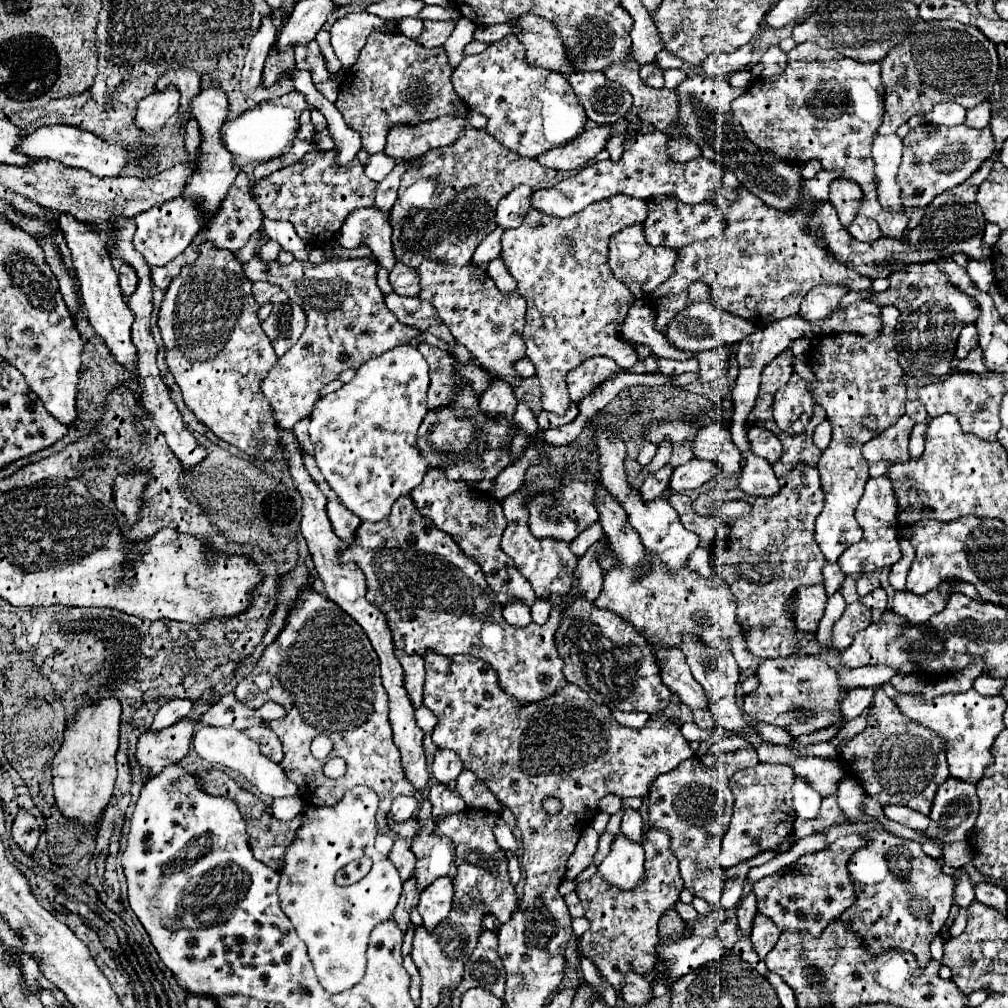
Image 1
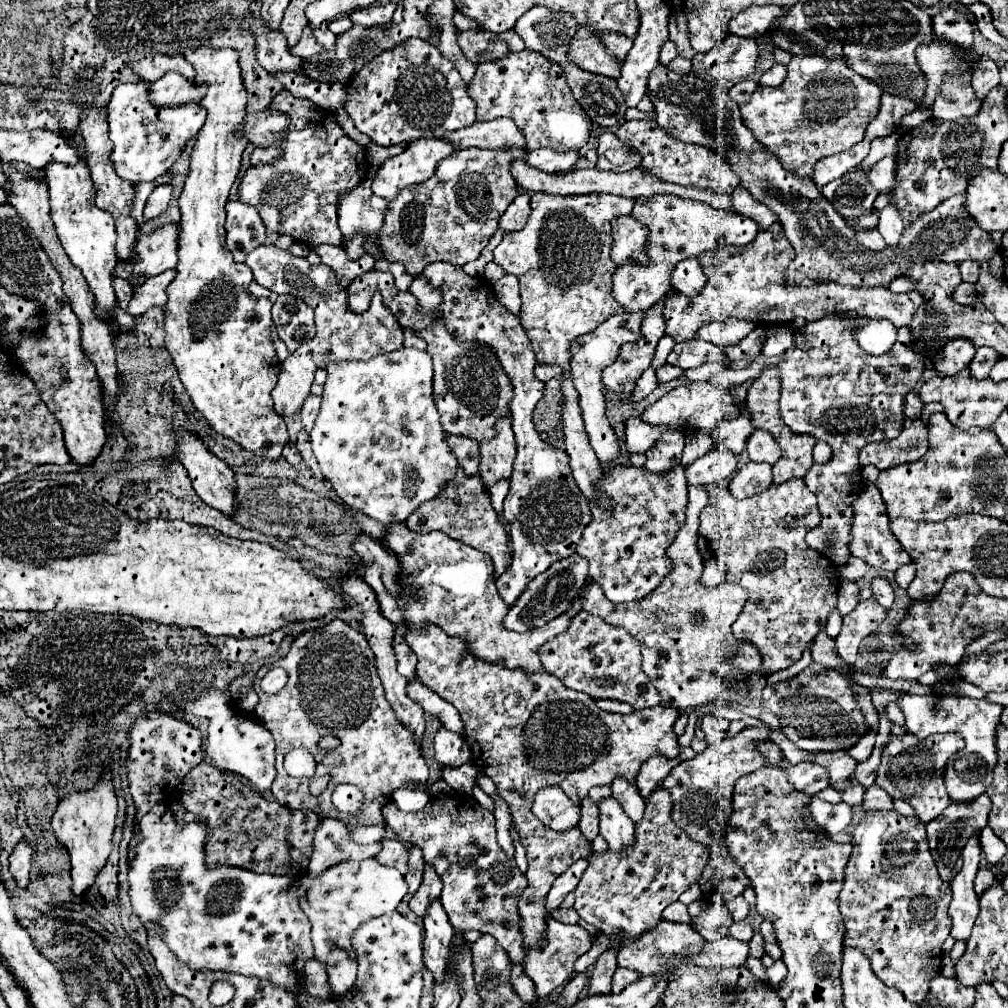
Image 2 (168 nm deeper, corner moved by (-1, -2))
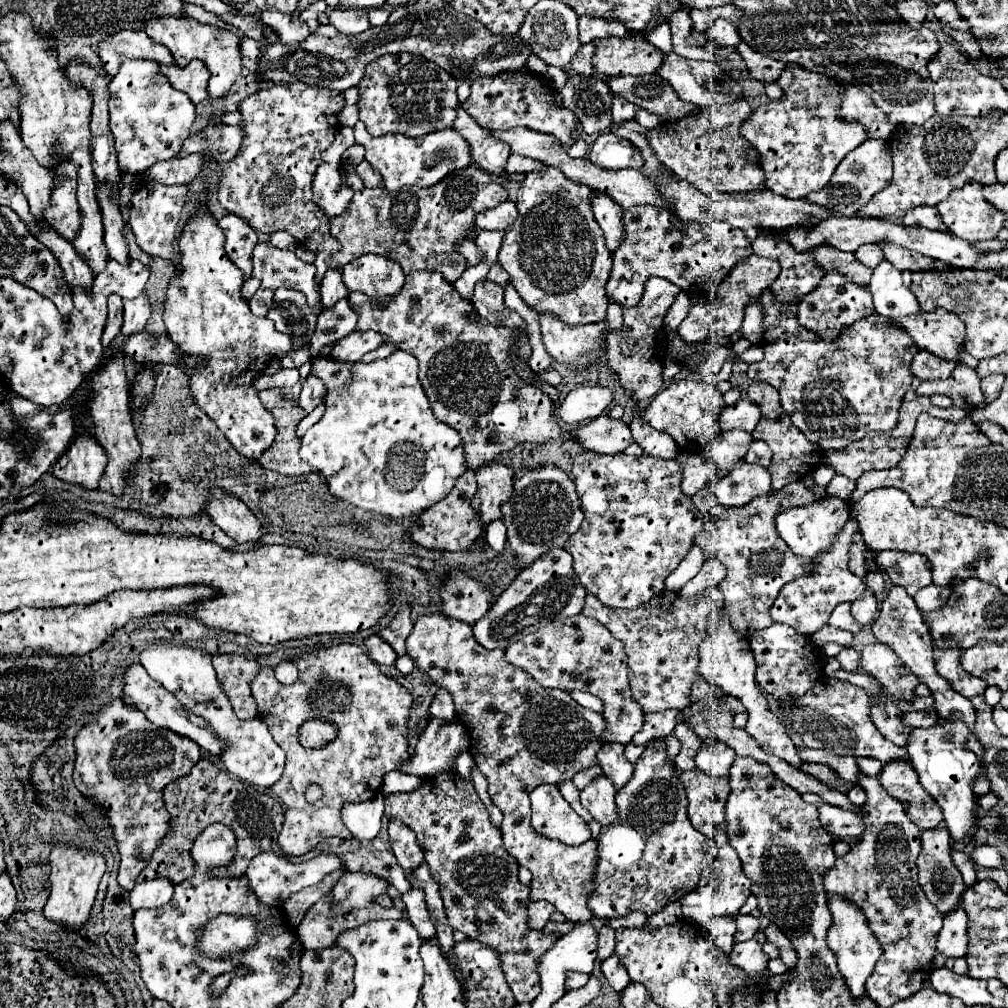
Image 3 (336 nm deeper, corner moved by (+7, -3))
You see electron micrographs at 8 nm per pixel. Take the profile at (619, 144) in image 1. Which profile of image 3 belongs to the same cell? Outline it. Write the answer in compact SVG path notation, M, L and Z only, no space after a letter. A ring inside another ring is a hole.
M611 131L597 137L591 145L589 159L605 169L641 169L645 163L639 149L631 141L617 137Z

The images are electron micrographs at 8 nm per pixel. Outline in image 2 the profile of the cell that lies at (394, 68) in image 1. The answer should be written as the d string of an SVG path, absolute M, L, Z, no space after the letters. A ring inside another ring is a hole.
M421 38L405 40L397 48L381 52L345 84L345 110L355 128L379 146L393 146L419 138L441 138L477 120L475 104L467 96L467 84L441 52ZM399 102L405 102L405 116Z

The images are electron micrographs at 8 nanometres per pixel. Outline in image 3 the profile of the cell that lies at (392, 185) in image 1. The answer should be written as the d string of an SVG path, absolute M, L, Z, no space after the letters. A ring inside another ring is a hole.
M357 121L355 129L355 141L361 143L367 153L365 159L371 163L373 169L381 171L385 189L397 191L403 185L419 185L419 187L431 187L445 175L465 169L465 139L455 129L441 129L437 133L427 133L425 137L405 137L403 133L387 133L381 137L373 137L367 133L365 125Z

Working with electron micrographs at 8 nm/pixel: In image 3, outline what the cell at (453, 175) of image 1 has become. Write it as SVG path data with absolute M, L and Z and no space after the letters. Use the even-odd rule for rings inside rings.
M469 165L467 169L453 171L443 181L439 181L433 187L419 189L419 187L401 187L399 191L387 191L387 189L363 189L353 195L353 201L349 203L349 211L345 211L341 217L329 219L331 235L341 241L343 249L336 253L318 252L313 264L316 267L316 282L321 285L323 275L327 269L342 269L349 261L363 255L363 253L375 253L385 255L393 261L397 261L407 275L409 271L439 271L447 277L449 283L455 283L461 273L467 269L467 261L463 255L459 255L453 249L453 243L457 239L463 239L469 229L475 229L475 215L483 209L493 209L493 205L499 205L501 201L507 201L507 191L503 185L499 185L495 179L491 179L485 171L481 171L477 165Z

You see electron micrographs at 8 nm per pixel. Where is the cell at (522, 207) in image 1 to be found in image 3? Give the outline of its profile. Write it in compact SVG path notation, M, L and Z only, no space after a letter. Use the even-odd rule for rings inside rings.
M505 201L493 209L487 209L487 211L481 211L479 217L475 219L475 227L479 229L487 229L487 231L495 231L495 229L501 229L501 231L507 231L513 221L517 219L517 207L513 201Z

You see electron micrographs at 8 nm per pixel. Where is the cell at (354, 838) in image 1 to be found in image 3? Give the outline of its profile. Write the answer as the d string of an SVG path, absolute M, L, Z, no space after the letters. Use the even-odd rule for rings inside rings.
M343 871L343 877L333 887L333 913L343 915L345 909L363 909L375 901L377 895L387 891L387 881L371 873L349 873Z

